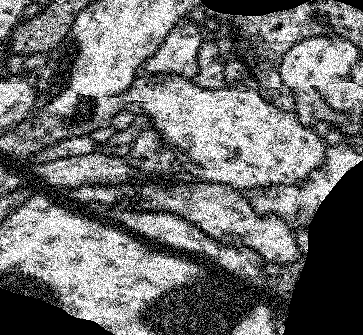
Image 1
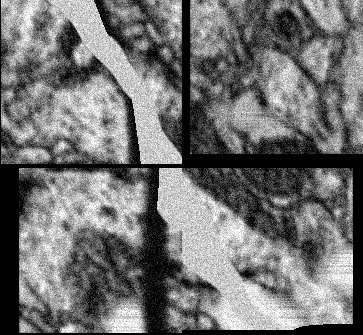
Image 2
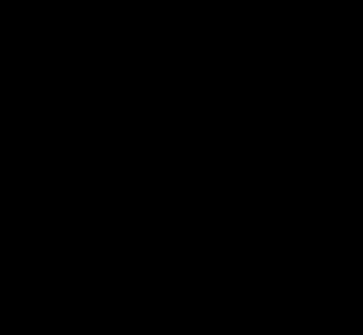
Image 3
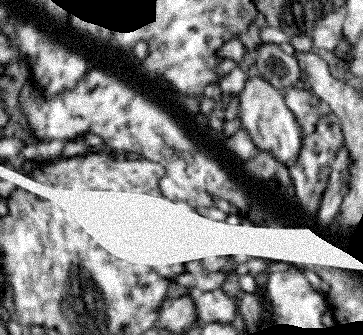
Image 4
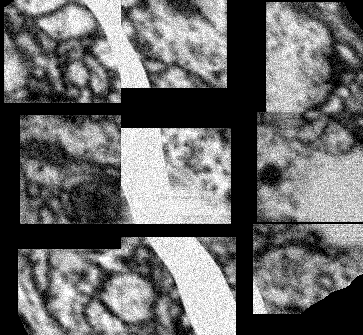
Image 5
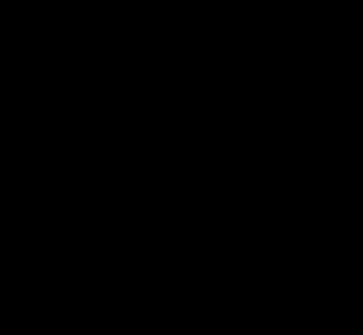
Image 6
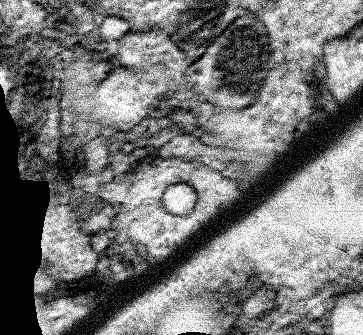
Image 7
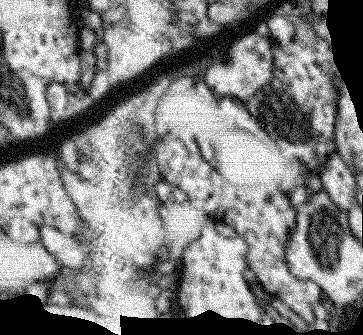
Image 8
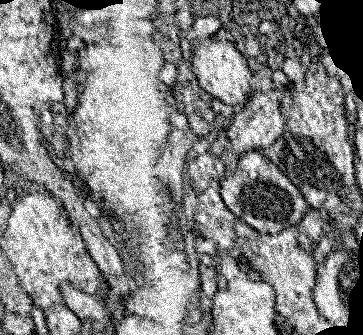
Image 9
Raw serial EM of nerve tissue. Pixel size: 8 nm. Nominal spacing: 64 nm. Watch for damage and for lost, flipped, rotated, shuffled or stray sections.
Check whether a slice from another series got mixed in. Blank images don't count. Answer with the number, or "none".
1

